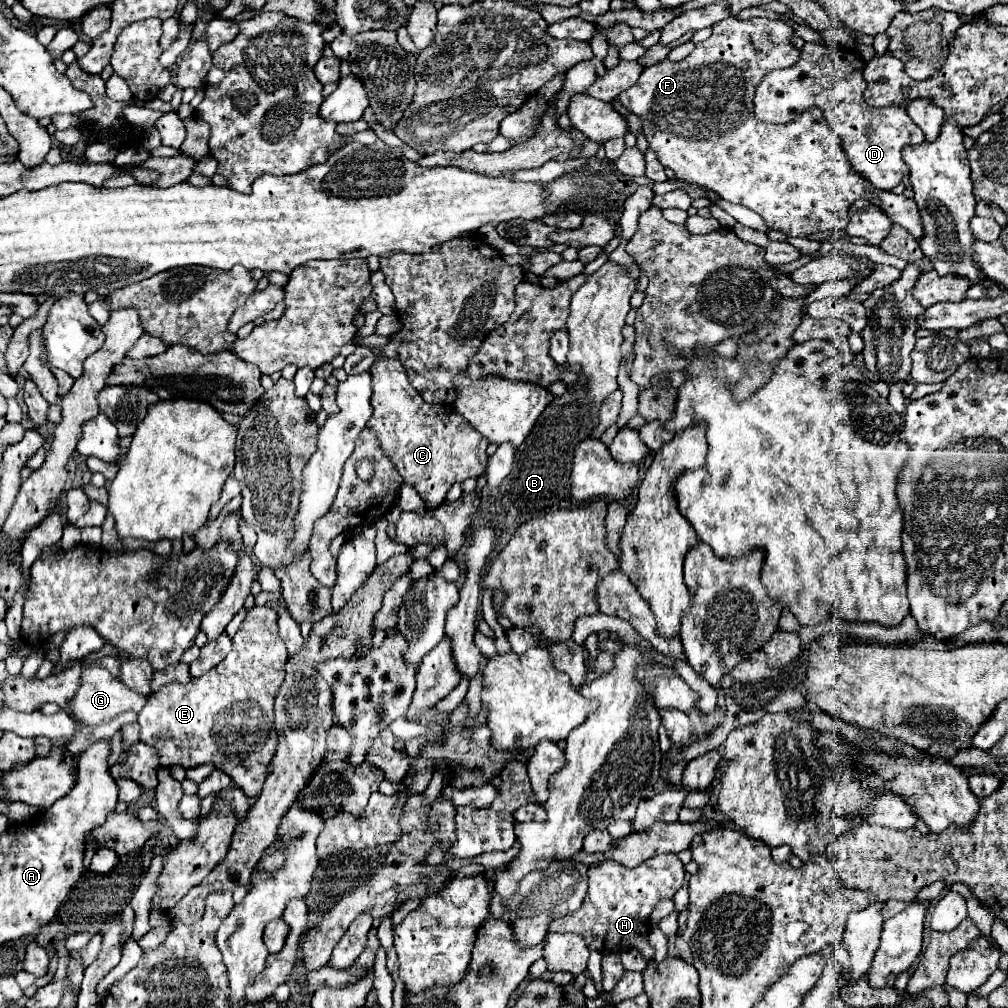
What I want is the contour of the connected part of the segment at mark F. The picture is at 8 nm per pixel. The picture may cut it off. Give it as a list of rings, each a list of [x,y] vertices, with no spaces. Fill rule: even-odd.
[[[752,18],[752,20],[720,20],[712,26],[712,36],[692,50],[680,62],[658,62],[644,68],[638,82],[620,92],[618,100],[624,108],[640,118],[644,124],[644,134],[648,144],[656,150],[662,166],[672,168],[676,178],[714,190],[724,200],[742,204],[764,218],[770,230],[780,230],[788,236],[810,236],[812,232],[840,231],[846,228],[847,212],[854,200],[864,198],[878,204],[894,224],[906,228],[916,240],[922,236],[922,222],[916,202],[906,196],[896,196],[894,192],[876,190],[868,180],[864,180],[842,150],[840,138],[830,130],[826,116],[818,108],[810,108],[798,120],[782,126],[772,126],[760,122],[754,116],[754,90],[762,76],[774,68],[792,66],[800,52],[794,48],[792,38],[794,28],[788,22]]]

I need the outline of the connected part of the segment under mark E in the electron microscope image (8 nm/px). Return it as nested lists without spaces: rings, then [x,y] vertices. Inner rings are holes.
[[[252,606],[232,638],[232,650],[216,668],[204,676],[190,678],[188,684],[176,684],[176,680],[172,680],[172,684],[164,684],[160,692],[148,696],[146,706],[138,714],[138,724],[142,726],[140,740],[156,748],[164,766],[182,764],[184,768],[192,768],[212,762],[216,768],[224,770],[250,798],[256,800],[256,796],[260,796],[268,764],[278,744],[278,734],[274,728],[274,696],[284,680],[282,666],[288,660],[286,644],[278,636],[276,618],[276,610],[270,606]]]

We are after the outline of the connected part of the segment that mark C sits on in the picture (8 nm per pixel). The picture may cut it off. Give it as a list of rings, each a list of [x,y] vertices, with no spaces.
[[[372,348],[372,352],[376,358],[370,368],[374,412],[368,420],[368,428],[376,430],[380,446],[392,458],[394,468],[404,482],[418,490],[428,508],[438,508],[452,484],[464,482],[468,476],[478,478],[484,472],[488,460],[486,446],[490,442],[474,432],[468,420],[464,420],[452,406],[424,402],[422,396],[410,386],[400,360],[384,356],[382,348]]]

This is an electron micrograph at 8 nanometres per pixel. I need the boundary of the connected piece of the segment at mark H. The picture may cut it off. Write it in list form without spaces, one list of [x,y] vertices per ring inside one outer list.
[[[676,854],[652,856],[636,868],[624,868],[622,864],[616,864],[616,860],[602,860],[600,864],[592,866],[588,870],[588,894],[584,898],[584,904],[576,912],[572,912],[560,920],[552,920],[550,932],[576,932],[576,934],[584,936],[590,950],[598,950],[602,954],[612,952],[612,950],[622,952],[628,948],[638,948],[650,960],[654,954],[654,950],[648,946],[650,912],[658,900],[672,898],[676,894],[676,890],[682,886],[682,882],[684,882],[684,864],[680,862],[680,858]]]

